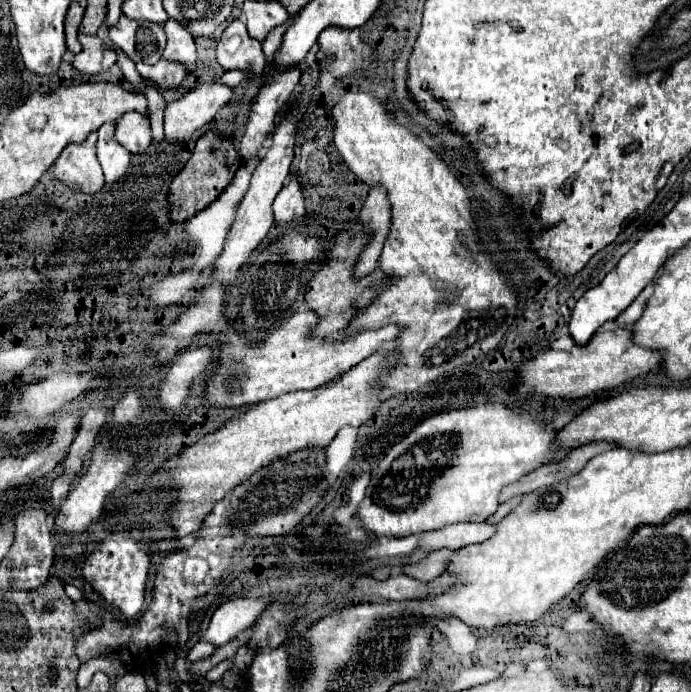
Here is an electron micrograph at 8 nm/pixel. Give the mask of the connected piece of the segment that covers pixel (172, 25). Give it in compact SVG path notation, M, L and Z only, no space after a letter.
M172 18L164 22L164 32L168 38L164 58L192 66L196 62L196 46L194 46L192 34Z

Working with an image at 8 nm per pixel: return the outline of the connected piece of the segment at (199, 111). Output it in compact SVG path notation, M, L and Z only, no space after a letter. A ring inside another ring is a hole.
M220 82L200 84L188 96L166 102L164 108L164 134L168 140L188 140L196 130L204 128L216 112L226 106L234 90Z

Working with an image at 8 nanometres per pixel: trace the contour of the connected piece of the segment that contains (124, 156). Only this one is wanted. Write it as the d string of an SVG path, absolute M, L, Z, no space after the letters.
M114 122L104 124L98 130L98 160L102 164L108 184L122 178L130 164L130 152L120 142L116 142L114 130L116 130Z

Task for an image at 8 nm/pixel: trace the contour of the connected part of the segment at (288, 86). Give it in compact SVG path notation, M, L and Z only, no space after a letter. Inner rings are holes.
M288 20L282 26L274 28L272 32L268 32L266 40L262 42L262 50L264 50L264 56L266 56L266 68L264 68L264 74L260 78L260 88L258 88L256 96L250 100L250 118L248 118L246 130L244 130L242 138L240 138L240 154L246 160L246 164L252 158L260 156L262 146L268 142L268 138L270 138L270 134L272 134L272 130L276 126L276 118L278 118L280 110L284 110L288 106L288 96L292 96L292 92L296 90L296 84L300 82L300 76L302 76L298 64L296 66L280 66L280 64L276 64L276 54L280 50L282 36L284 36L284 32L288 30L290 24L292 24L292 20Z

